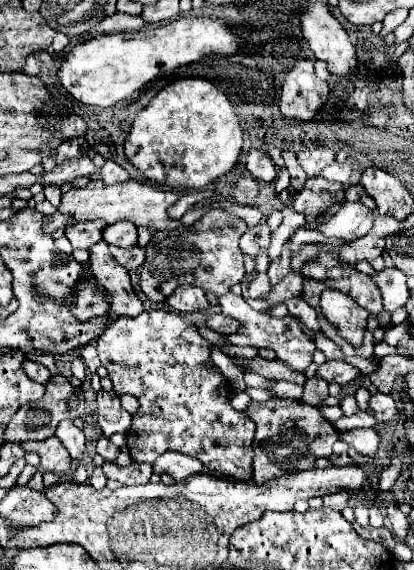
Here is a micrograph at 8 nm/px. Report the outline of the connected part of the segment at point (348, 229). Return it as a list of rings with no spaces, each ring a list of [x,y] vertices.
[[[344,202],[340,212],[332,216],[332,220],[324,226],[310,226],[306,228],[316,228],[324,236],[336,236],[342,240],[356,240],[362,238],[374,224],[374,210],[364,206],[362,202]]]

